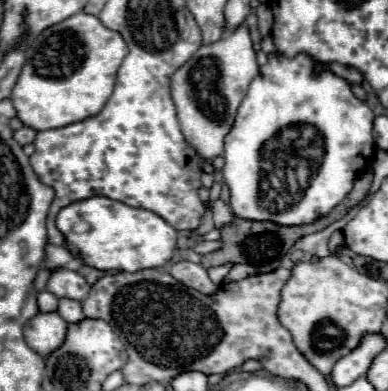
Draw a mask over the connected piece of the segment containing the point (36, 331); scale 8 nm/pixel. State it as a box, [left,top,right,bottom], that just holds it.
[23,312,67,358]

